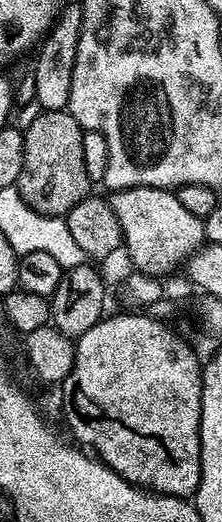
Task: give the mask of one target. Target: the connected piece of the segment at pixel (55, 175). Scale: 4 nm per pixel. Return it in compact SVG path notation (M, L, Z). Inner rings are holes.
M68 110L43 111L25 127L25 165L17 184L23 200L37 213L65 217L77 201L92 194L91 175L87 172L87 151L83 148L85 132Z

